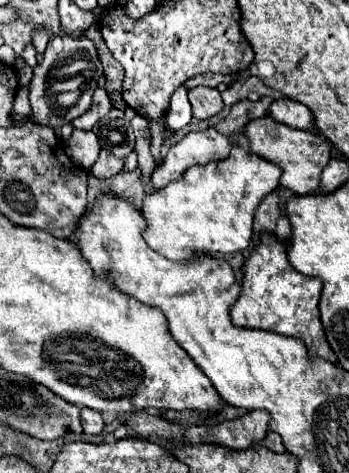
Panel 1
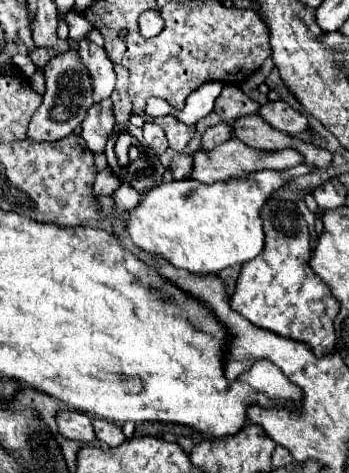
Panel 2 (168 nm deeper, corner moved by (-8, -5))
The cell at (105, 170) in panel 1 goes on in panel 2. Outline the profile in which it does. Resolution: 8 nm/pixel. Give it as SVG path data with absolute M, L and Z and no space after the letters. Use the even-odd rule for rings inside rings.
M106 168L106 170L98 172L96 182L94 182L94 186L92 186L92 192L94 192L96 198L98 198L98 196L112 196L114 190L118 190L118 186L120 186L118 178L112 174L110 168Z

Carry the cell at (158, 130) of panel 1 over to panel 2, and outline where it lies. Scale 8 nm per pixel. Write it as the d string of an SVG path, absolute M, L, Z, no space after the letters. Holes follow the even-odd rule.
M180 154L172 160L170 164L170 170L172 170L172 178L174 180L182 180L182 178L188 178L192 174L192 156L188 154Z

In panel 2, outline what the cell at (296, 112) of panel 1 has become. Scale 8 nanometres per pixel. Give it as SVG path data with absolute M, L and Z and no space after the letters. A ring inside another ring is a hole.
M284 100L266 102L260 108L260 116L276 130L286 134L298 134L308 130L308 120L302 112L294 110L292 106L284 106Z

